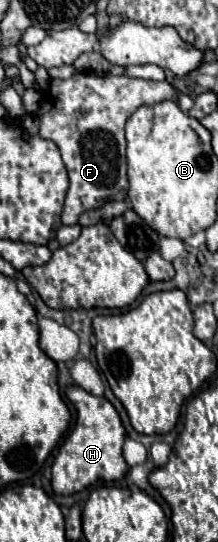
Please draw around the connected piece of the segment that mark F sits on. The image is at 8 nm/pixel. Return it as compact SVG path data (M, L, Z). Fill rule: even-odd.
M75 73L69 79L49 81L35 117L39 119L39 137L59 147L69 173L69 191L61 213L63 225L75 225L83 211L101 209L107 201L123 201L127 197L125 123L141 105L167 99L177 103L177 91L167 81L97 73Z

